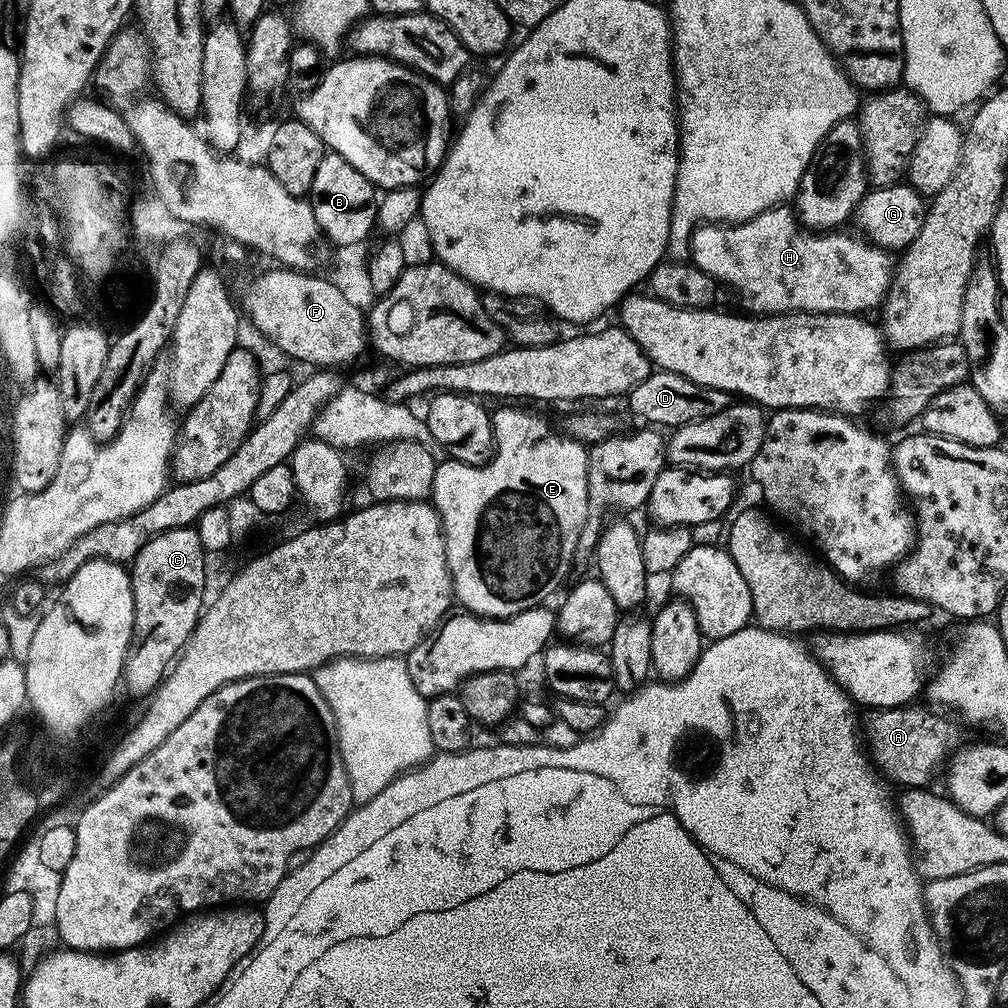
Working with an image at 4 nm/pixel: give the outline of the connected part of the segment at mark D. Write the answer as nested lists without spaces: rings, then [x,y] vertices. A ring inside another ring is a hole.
[[[652,370],[648,377],[639,382],[627,392],[628,412],[644,420],[645,425],[661,426],[665,424],[668,430],[681,428],[695,420],[706,418],[710,414],[718,414],[718,410],[726,410],[730,403],[729,393],[711,389],[692,382],[682,374],[670,373],[661,370]]]

